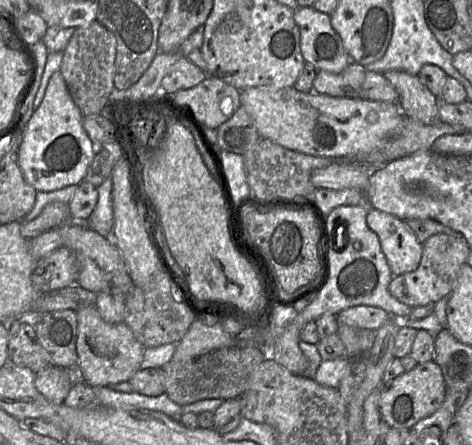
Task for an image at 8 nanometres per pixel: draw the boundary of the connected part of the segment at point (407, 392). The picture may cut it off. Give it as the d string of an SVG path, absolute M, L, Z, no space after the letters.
M432 359L418 363L395 379L381 383L379 408L382 419L390 428L411 429L419 420L433 414L443 403L446 385L440 366Z

